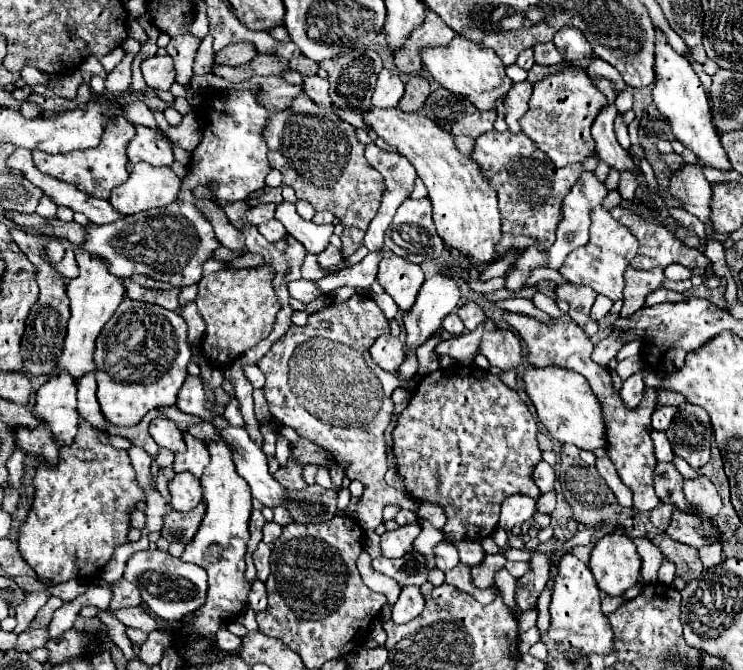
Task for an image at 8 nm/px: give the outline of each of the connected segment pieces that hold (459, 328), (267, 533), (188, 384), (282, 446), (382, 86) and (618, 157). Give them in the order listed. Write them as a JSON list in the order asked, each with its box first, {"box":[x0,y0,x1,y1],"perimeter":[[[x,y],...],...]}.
[{"box":[442,313,466,335],"perimeter":[[[450,313],[448,317],[444,317],[444,321],[442,321],[442,329],[448,331],[450,335],[462,335],[462,333],[466,331],[464,323],[460,321],[460,317],[458,317],[456,313]]]},{"box":[264,521,282,545],"perimeter":[[[270,521],[270,523],[264,525],[264,543],[272,545],[280,535],[282,535],[282,525],[278,525],[274,521]]]},{"box":[176,375,212,421],"perimeter":[[[194,375],[186,377],[184,385],[180,387],[176,407],[184,413],[204,417],[210,421],[212,411],[206,407],[206,393],[204,393],[204,385],[202,385],[200,377],[194,377]]]},{"box":[276,433,290,465],"perimeter":[[[278,433],[278,441],[276,441],[276,457],[280,465],[286,465],[286,459],[290,457],[290,443]]]},{"box":[372,69,404,107],"perimeter":[[[382,69],[376,81],[374,95],[372,95],[372,105],[374,107],[396,107],[398,101],[402,99],[402,93],[404,93],[402,79],[394,71]]]},{"box":[592,105,634,171],"perimeter":[[[614,105],[602,107],[594,125],[592,125],[592,137],[596,141],[596,149],[602,157],[602,161],[606,161],[610,167],[614,167],[618,171],[626,171],[626,169],[634,171],[634,161],[620,147],[616,133],[614,133],[616,115],[618,115],[618,111]]]}]

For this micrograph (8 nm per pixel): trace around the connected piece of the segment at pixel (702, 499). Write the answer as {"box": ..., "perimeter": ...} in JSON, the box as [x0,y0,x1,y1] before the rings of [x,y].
{"box":[684,475,722,519],"perimeter":[[[700,475],[698,479],[684,481],[684,495],[686,495],[686,501],[690,503],[690,509],[710,519],[714,519],[718,511],[722,509],[722,499],[720,499],[718,489],[704,475]]]}

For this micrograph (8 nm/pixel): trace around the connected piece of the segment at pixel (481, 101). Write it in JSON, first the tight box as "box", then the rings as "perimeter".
{"box":[420,35,512,109],"perimeter":[[[456,35],[448,45],[444,47],[426,47],[420,51],[420,57],[430,71],[430,75],[446,89],[462,93],[470,97],[472,103],[478,105],[478,109],[494,109],[496,99],[504,97],[508,87],[512,87],[510,77],[506,77],[506,67],[502,65],[500,57],[492,53],[492,49],[484,49],[476,45],[474,41],[466,39],[464,35]]]}

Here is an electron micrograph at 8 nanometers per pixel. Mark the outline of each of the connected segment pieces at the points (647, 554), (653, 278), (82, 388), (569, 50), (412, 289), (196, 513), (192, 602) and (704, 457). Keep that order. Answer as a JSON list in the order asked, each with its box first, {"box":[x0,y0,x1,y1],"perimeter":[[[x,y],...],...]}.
[{"box":[632,537,664,585],"perimeter":[[[636,537],[632,539],[634,545],[638,547],[638,555],[642,557],[642,579],[646,585],[658,581],[658,569],[664,563],[664,555],[646,539],[646,537]]]},{"box":[620,267,664,319],"perimeter":[[[628,267],[628,273],[624,273],[624,277],[626,277],[626,287],[624,287],[624,307],[620,311],[620,319],[630,317],[644,307],[648,293],[662,287],[664,271],[662,269],[638,271]]]},{"box":[76,371,108,441],"perimeter":[[[96,371],[84,373],[76,385],[78,385],[78,413],[80,413],[80,417],[84,417],[92,425],[96,425],[96,429],[102,429],[100,441],[108,441],[108,437],[104,435],[106,421],[104,421],[104,415],[100,413],[100,405],[96,401]]]},{"box":[552,27,592,61],"perimeter":[[[564,27],[554,35],[552,41],[566,61],[580,61],[580,59],[592,57],[592,45],[578,29]]]},{"box":[378,251,424,313],"perimeter":[[[384,251],[384,257],[378,265],[378,283],[406,313],[412,309],[416,295],[424,283],[424,271],[420,265],[404,261],[392,251]]]},{"box":[162,503,206,543],"perimeter":[[[200,503],[196,509],[192,511],[186,511],[186,513],[180,513],[180,511],[168,511],[164,515],[164,529],[162,529],[162,537],[168,539],[168,541],[182,541],[182,543],[188,543],[194,533],[198,531],[198,525],[204,517],[204,511],[206,511],[206,505]]]},{"box":[124,551,206,621],"perimeter":[[[164,551],[134,553],[132,559],[126,563],[124,579],[134,583],[140,589],[142,599],[150,607],[150,611],[166,621],[180,621],[186,613],[200,609],[206,599],[206,571]]]},{"box":[666,403,712,469],"perimeter":[[[682,403],[666,435],[674,455],[688,461],[690,467],[700,469],[702,465],[708,463],[712,423],[702,407],[692,403]]]}]

